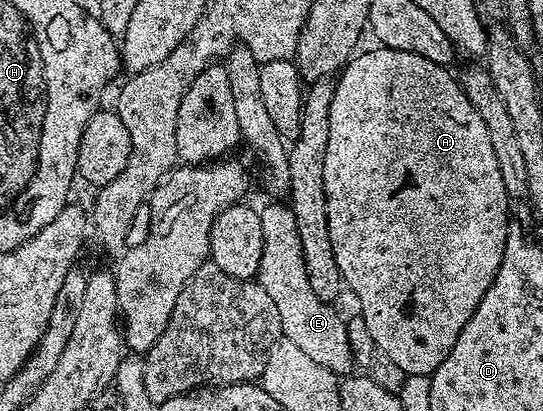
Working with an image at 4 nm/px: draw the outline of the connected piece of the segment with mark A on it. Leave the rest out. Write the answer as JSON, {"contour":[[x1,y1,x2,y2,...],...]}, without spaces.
{"contour":[[378,46,376,50,370,50,364,54,359,53,350,59,342,68,339,76,337,77,338,84,332,94,330,104,328,106,328,140,326,142,326,150,322,160,320,160,320,166,324,170,323,177,325,181,325,202,326,202,326,214,327,224,330,232,330,240,332,242,333,250,335,252,336,262,339,264,339,272,342,276,343,283,354,292,358,304,360,306,359,313,366,322,366,326,370,333,372,333,372,339,376,344,384,349,384,352,388,353,389,357,393,359,396,368,404,375,412,374,414,378,424,378,433,375,434,372,439,370,449,359,450,353,454,351,454,347,458,342,463,330,466,328,466,324,475,315,478,309,481,307,482,301,490,291,491,286,497,280,498,273,501,272,502,261,505,260,505,252,509,243,509,226,510,226,510,201,511,198,508,194,506,177,511,174,511,169,506,166,506,160,502,157,502,148,498,145,498,136,494,133,494,128,490,125,488,117,482,113,482,108,476,101,470,97,468,89,462,85,462,80,458,77,458,72,450,64,445,64,445,59,436,56,425,56,424,54,416,54,415,52,409,52,403,48,388,48,385,46]]}

